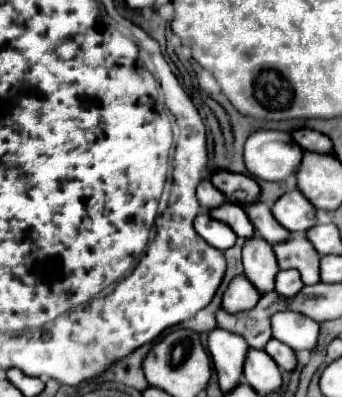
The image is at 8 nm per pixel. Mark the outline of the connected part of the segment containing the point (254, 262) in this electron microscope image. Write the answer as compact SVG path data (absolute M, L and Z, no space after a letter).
M259 234L243 242L243 266L245 276L253 282L259 294L275 290L275 274L279 272L279 266L275 262L271 246L263 238L259 238Z

